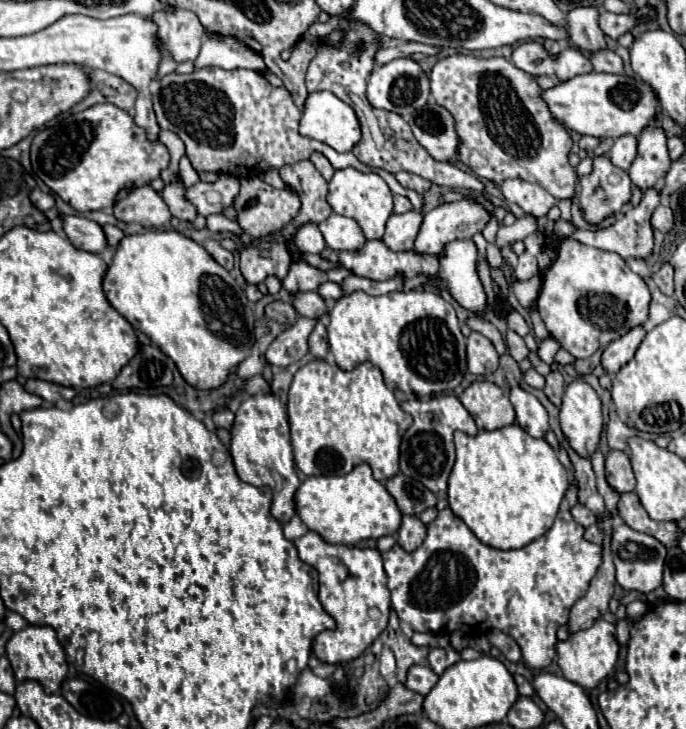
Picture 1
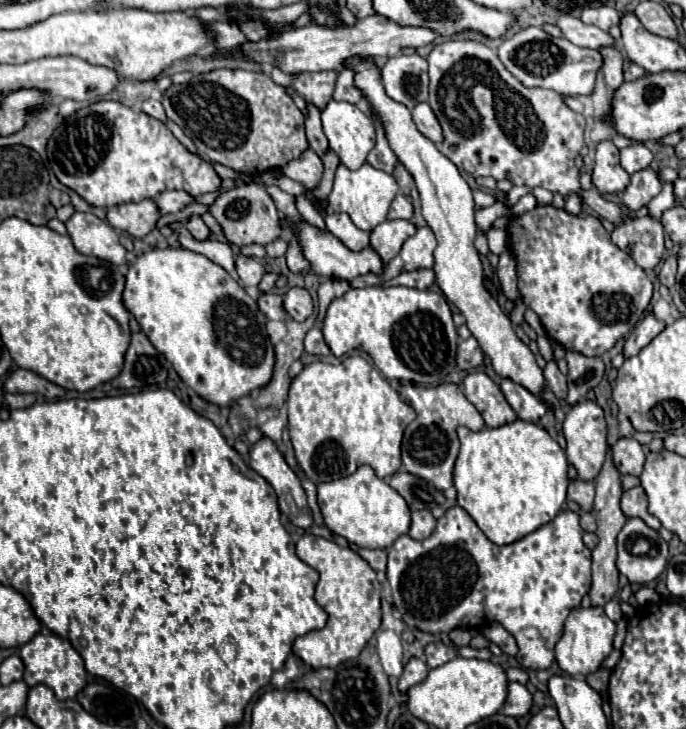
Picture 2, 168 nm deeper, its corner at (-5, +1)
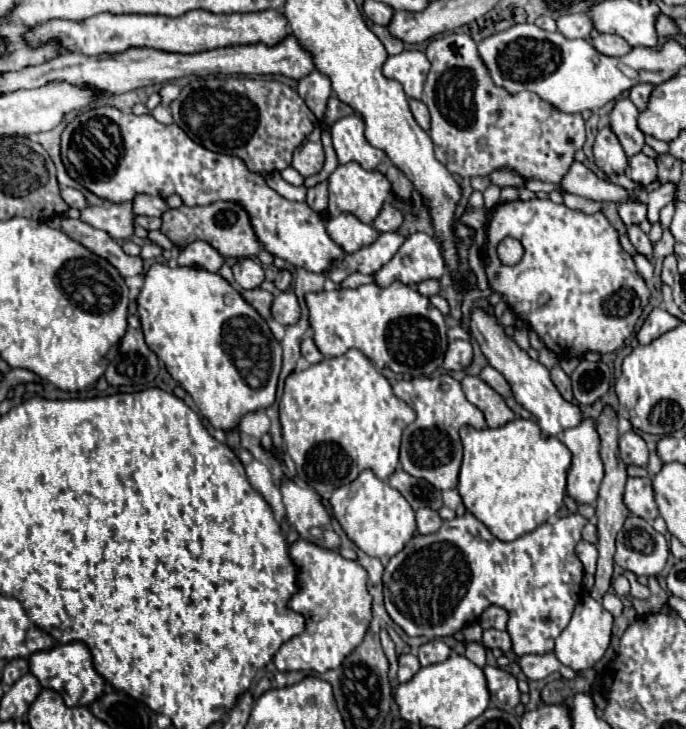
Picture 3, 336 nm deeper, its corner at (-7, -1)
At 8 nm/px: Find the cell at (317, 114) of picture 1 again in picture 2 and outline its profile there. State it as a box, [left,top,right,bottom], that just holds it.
[322,101,376,169]

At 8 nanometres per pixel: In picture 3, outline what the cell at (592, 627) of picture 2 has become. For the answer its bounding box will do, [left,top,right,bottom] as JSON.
[554,595,612,671]

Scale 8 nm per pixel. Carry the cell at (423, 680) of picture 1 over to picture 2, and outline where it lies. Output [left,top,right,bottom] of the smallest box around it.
[398,657,428,693]

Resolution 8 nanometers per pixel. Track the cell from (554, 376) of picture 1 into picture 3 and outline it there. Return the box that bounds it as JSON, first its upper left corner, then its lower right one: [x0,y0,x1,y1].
[550,365,572,401]

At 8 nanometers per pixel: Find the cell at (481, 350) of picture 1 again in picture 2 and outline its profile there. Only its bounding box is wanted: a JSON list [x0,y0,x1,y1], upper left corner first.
[456,337,484,371]

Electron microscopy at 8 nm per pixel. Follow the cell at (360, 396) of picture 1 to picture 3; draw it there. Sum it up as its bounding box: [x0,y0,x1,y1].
[280,349,414,495]

